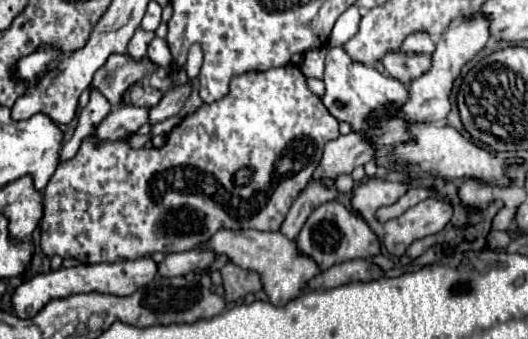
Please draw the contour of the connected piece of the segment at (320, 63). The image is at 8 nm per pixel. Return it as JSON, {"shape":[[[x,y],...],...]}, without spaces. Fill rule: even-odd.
{"shape":[[[324,46],[316,48],[314,52],[306,52],[302,56],[298,68],[308,78],[322,78],[322,74],[324,74],[324,56],[326,56],[326,48]]]}

